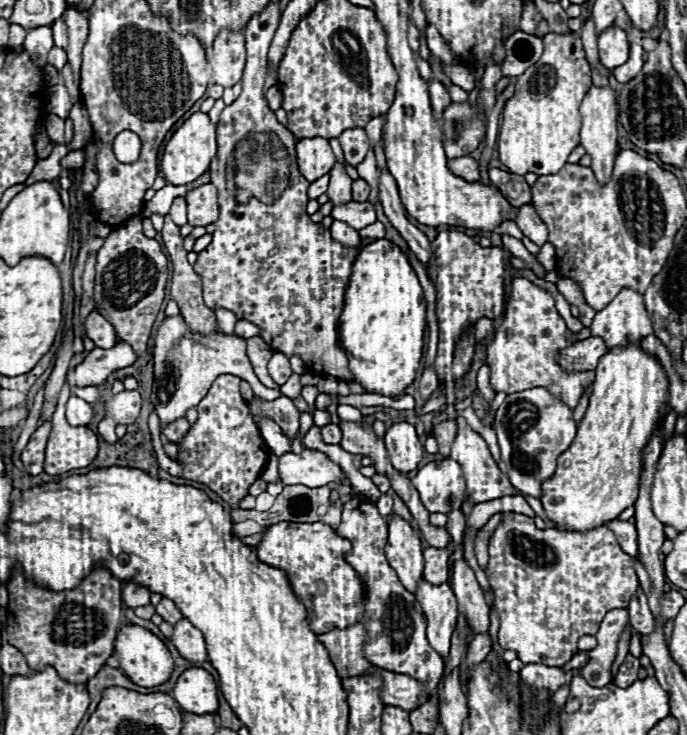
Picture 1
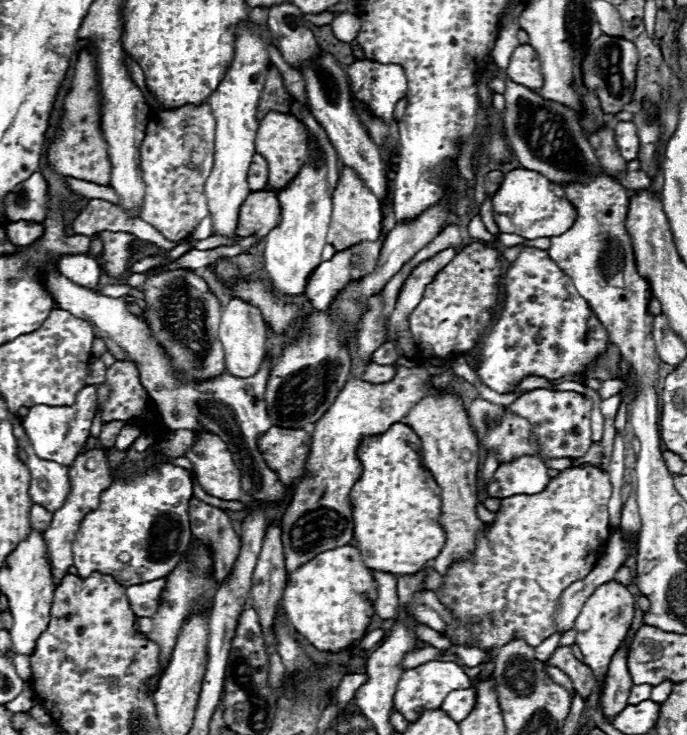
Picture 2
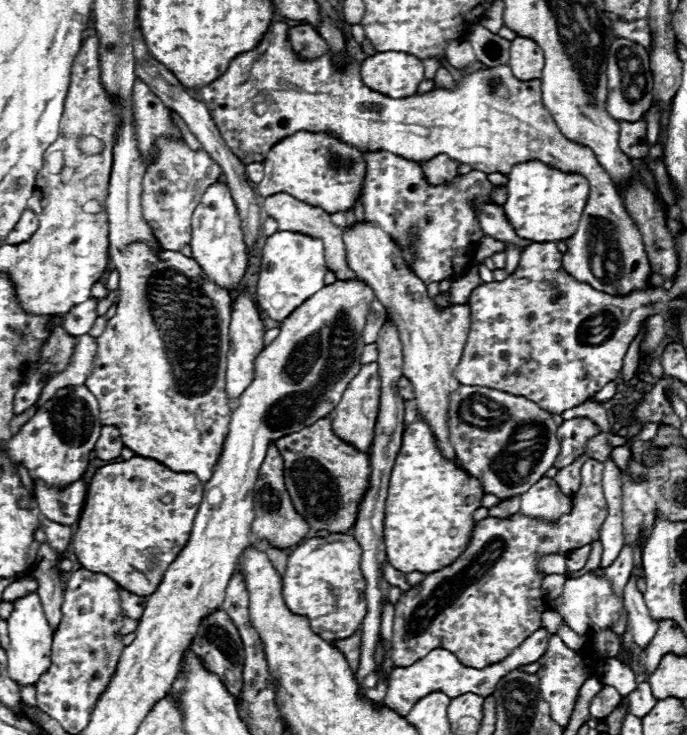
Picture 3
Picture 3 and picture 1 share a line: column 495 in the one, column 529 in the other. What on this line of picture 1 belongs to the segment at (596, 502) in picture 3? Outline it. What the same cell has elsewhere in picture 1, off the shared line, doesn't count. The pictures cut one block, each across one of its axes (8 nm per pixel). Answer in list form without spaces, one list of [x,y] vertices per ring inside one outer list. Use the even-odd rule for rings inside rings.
[[[506,512],[492,534],[488,552],[490,562],[486,566],[486,576],[494,592],[494,608],[500,614],[498,644],[502,650],[514,650],[524,664],[562,668],[578,652],[576,642],[586,634],[594,636],[606,612],[614,608],[628,608],[634,592],[638,590],[632,558],[622,552],[614,532],[606,526],[584,534],[562,532],[556,528],[538,530],[532,518]]]

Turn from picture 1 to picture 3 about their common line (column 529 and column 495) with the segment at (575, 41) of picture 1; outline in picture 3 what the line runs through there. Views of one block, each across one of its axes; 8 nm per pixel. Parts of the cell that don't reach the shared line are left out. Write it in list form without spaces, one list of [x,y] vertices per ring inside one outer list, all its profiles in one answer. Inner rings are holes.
[[[274,20],[254,50],[238,54],[220,78],[200,88],[200,98],[206,104],[208,112],[212,114],[212,120],[216,122],[216,128],[220,130],[224,142],[244,164],[262,162],[268,150],[272,148],[272,144],[298,130],[306,130],[306,132],[332,130],[340,134],[344,142],[354,144],[358,148],[364,150],[382,148],[408,160],[428,160],[436,154],[448,154],[452,160],[458,160],[460,164],[468,164],[484,174],[500,172],[508,176],[508,172],[520,162],[542,162],[550,168],[558,168],[560,172],[580,174],[590,184],[590,196],[584,206],[578,230],[574,236],[566,240],[568,250],[562,256],[562,268],[578,282],[586,282],[594,290],[606,294],[626,296],[634,290],[648,288],[646,280],[652,274],[652,266],[648,262],[644,242],[636,228],[636,222],[626,212],[624,202],[612,178],[598,164],[594,152],[568,140],[558,130],[550,112],[542,104],[540,80],[522,82],[514,78],[512,70],[506,64],[498,68],[480,68],[472,74],[464,74],[462,82],[456,84],[454,92],[438,88],[422,96],[414,94],[396,100],[380,92],[372,92],[368,86],[364,86],[360,80],[360,62],[356,60],[352,60],[346,70],[334,70],[328,52],[318,60],[300,62],[290,50],[286,32],[288,32],[288,24]]]

